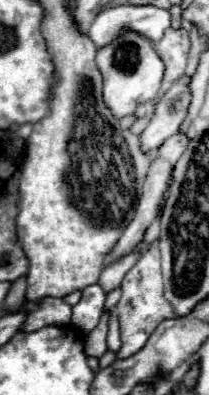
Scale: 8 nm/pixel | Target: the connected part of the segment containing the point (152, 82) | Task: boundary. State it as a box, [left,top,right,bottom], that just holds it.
[95,32,165,118]

